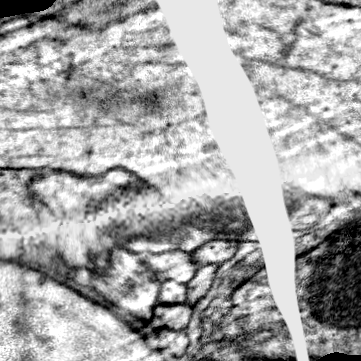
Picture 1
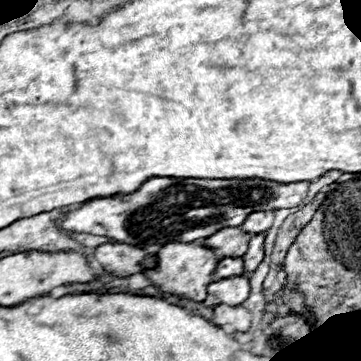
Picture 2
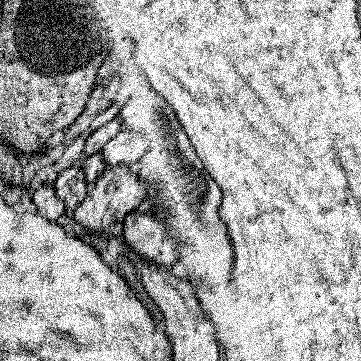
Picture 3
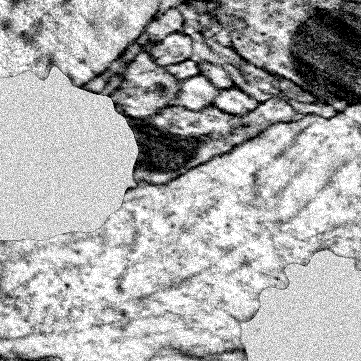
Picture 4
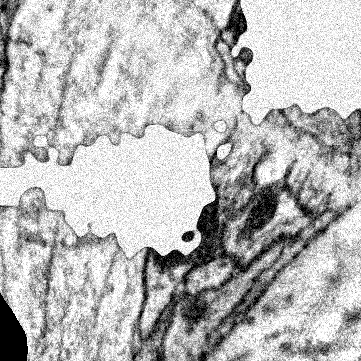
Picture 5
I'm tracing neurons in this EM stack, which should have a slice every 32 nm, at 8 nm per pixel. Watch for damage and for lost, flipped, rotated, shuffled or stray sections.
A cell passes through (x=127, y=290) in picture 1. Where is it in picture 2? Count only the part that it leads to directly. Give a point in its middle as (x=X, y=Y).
(x=185, y=270)

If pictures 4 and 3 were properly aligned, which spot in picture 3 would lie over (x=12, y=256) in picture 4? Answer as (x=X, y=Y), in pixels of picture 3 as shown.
(x=320, y=327)

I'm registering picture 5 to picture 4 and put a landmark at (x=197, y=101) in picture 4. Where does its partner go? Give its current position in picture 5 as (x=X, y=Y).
(x=265, y=171)

